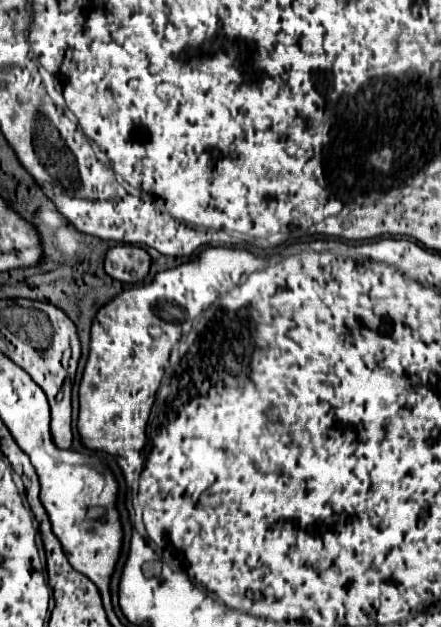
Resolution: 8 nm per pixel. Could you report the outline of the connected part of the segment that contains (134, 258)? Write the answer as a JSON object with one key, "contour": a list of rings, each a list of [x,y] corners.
{"contour":[[[117,245],[105,257],[105,271],[123,283],[141,283],[151,269],[151,255],[135,245]]]}

